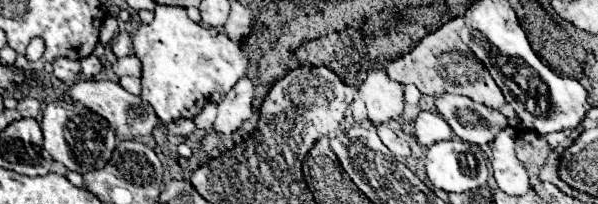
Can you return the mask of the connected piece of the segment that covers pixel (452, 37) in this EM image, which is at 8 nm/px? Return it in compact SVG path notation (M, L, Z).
M455 17L449 23L441 25L433 33L427 33L407 55L393 59L387 65L389 77L399 83L413 83L423 95L437 93L455 93L465 95L477 103L483 103L491 109L501 109L505 105L505 97L485 65L473 55L473 51L461 41L459 31L463 27L463 17Z

